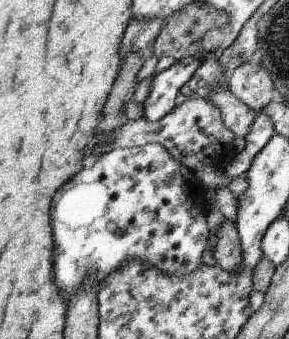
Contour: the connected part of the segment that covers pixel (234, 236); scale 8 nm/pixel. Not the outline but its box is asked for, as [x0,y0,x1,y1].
[213,218,242,273]

